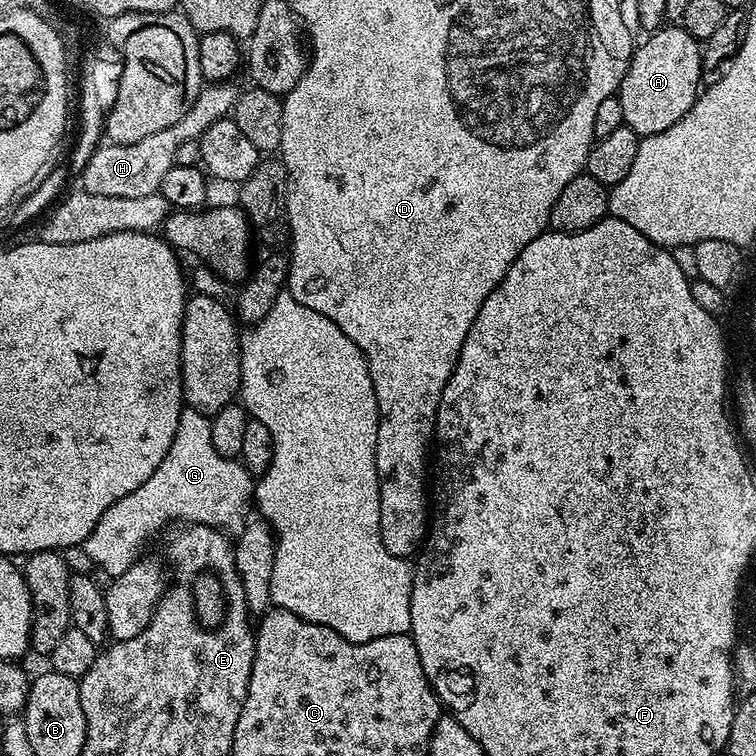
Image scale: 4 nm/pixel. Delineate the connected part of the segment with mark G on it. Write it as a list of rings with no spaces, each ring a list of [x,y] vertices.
[[[185,407],[180,413],[174,442],[170,442],[170,450],[166,450],[166,458],[162,458],[158,470],[154,470],[154,474],[150,474],[150,478],[146,478],[146,482],[138,486],[138,490],[130,490],[126,498],[118,498],[118,502],[114,502],[114,506],[110,506],[110,510],[106,510],[102,518],[98,518],[98,526],[84,539],[82,551],[108,575],[108,578],[115,578],[130,570],[130,566],[135,564],[143,553],[140,551],[143,550],[144,543],[155,532],[162,531],[164,527],[167,529],[173,522],[183,522],[185,525],[205,524],[220,529],[229,537],[239,536],[250,516],[248,504],[250,508],[254,500],[254,477],[239,459],[231,460],[220,456],[218,450],[214,450],[214,438],[210,438],[211,425],[211,419],[207,415]]]

